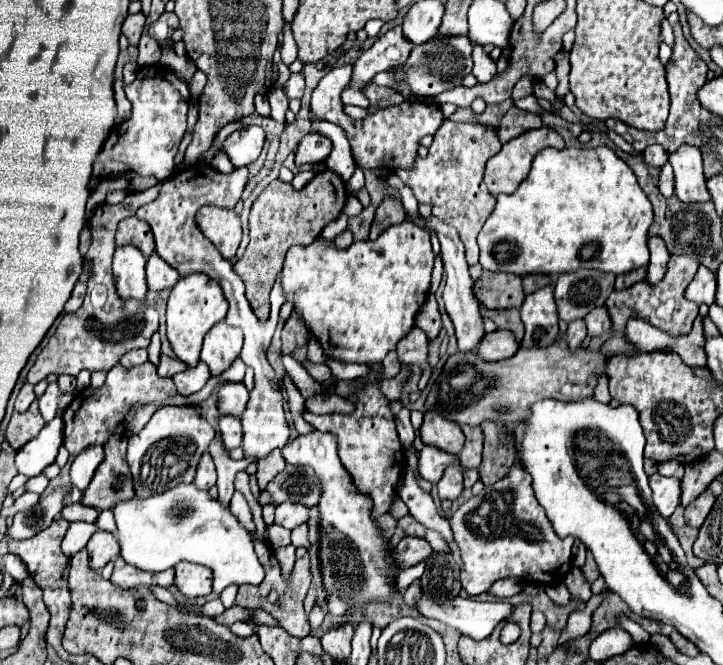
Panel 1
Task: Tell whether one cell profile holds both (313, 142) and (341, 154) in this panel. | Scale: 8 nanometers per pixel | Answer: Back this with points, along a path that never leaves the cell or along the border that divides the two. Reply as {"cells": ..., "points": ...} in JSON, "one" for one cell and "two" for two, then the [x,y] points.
{"cells":"two","points":[[312,130],[315,130],[320,134],[324,134],[324,136],[327,136],[332,141],[333,149],[330,155],[327,157],[325,163]]}

